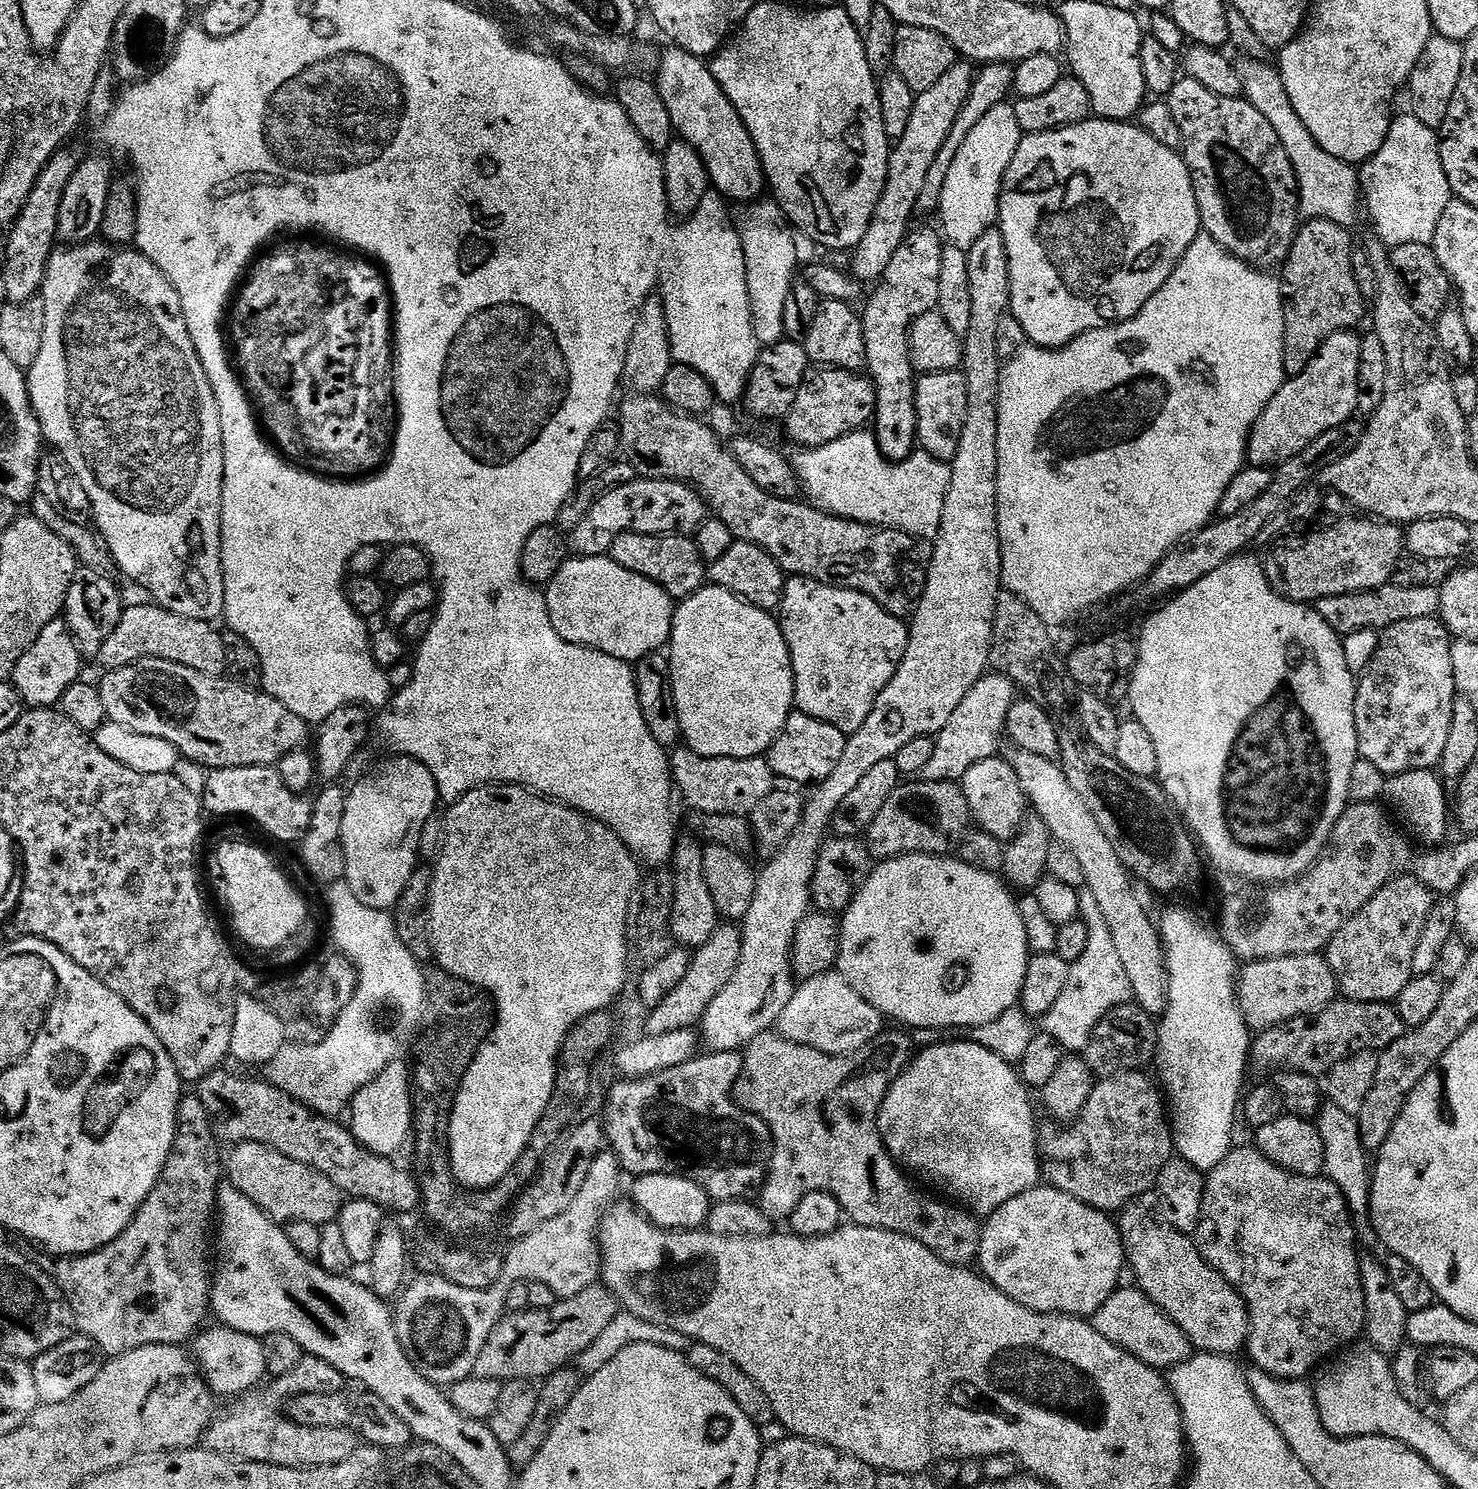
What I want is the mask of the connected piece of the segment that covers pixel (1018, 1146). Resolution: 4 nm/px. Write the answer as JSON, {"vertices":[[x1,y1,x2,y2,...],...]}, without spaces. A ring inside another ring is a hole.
{"vertices":[[971,1038,932,1044,921,1056,919,1053,905,1068,904,1073,892,1083,892,1089,884,1099,884,1105,880,1107,880,1133,893,1160,903,1165,909,1173,917,1172,922,1179,929,1180,936,1188,941,1188,945,1192,945,1197,953,1196,948,1197,953,1201,968,1200,972,1208,981,1208,982,1217,987,1218,1003,1204,1010,1202,1010,1198,1018,1198,1018,1194,1037,1187,1042,1180,1042,1136,1036,1133,1036,1112,1032,1109,1032,1100,1028,1097,1028,1092,1029,1085,1024,1083,1021,1073,1013,1065,1007,1064,998,1054,986,1050,986,1046,978,1046]]}

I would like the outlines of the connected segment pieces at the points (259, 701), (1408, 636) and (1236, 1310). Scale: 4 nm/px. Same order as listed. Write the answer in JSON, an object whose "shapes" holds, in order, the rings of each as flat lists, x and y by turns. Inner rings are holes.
{"shapes":[[[158,658,139,660,130,666,105,671,103,675,104,681,99,681,98,687,102,700,106,702,106,712,111,723,126,726,138,734,166,738,166,742,173,744,185,761,205,764,208,770,249,768,259,764,276,766,283,756,307,745,310,740,310,726,298,718,294,710,282,706,278,698,269,696,267,692,250,690,233,678,202,674,198,670,190,670,190,666]],[[1410,618,1383,629,1380,645,1356,686,1354,702,1354,722,1360,747,1359,759,1372,762,1385,777,1397,776,1403,772,1413,772,1423,768,1432,770,1446,750,1450,738,1450,718,1454,718,1454,702,1457,698,1454,682,1454,661,1450,659,1453,637,1444,621,1430,618]],[[1155,1191,1142,1194,1133,1200,1118,1216,1120,1237,1124,1239,1124,1255,1130,1272,1136,1275,1135,1283,1167,1316,1187,1335,1204,1354,1232,1356,1243,1349,1250,1340,1248,1303,1238,1289,1208,1263,1205,1253,1196,1249,1197,1241,1191,1235,1176,1229,1171,1215,1161,1197]]]}

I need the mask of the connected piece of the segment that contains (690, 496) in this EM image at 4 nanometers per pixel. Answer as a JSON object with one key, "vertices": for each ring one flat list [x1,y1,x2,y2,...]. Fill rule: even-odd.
{"vertices":[[632,478,629,484,620,484,600,496,592,509,572,528,566,544,577,557,602,556,611,549,614,538,627,532,638,534,692,534,706,519,706,505,691,484,680,480,646,480]]}

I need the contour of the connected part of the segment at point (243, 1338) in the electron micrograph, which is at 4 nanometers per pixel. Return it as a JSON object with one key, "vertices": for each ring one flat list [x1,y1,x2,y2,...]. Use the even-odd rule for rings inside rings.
{"vertices":[[215,1327,209,1332,201,1331,194,1340,194,1359,204,1379,208,1381,208,1387,220,1398,240,1398,259,1389,263,1385,260,1383,268,1376,265,1341,261,1337,242,1334,233,1328]]}

